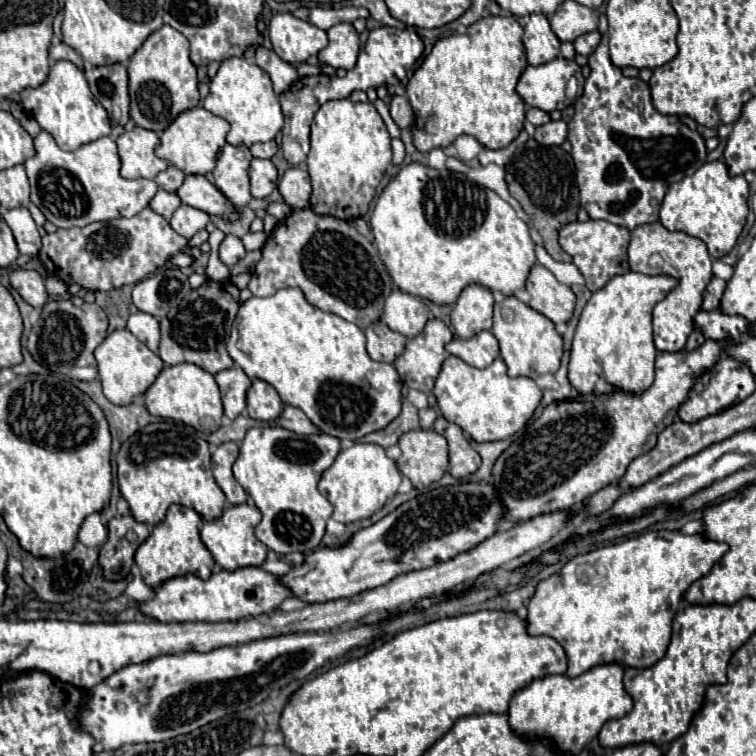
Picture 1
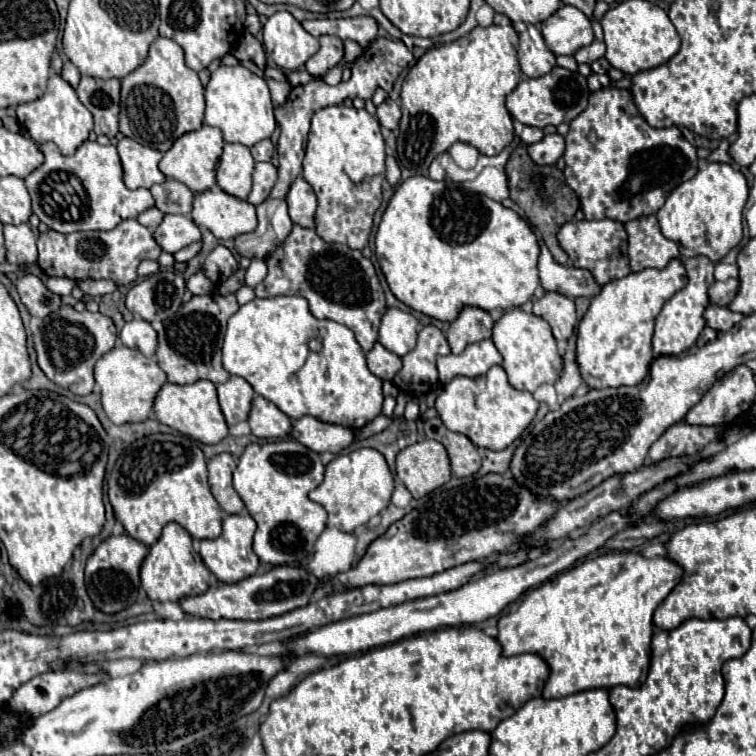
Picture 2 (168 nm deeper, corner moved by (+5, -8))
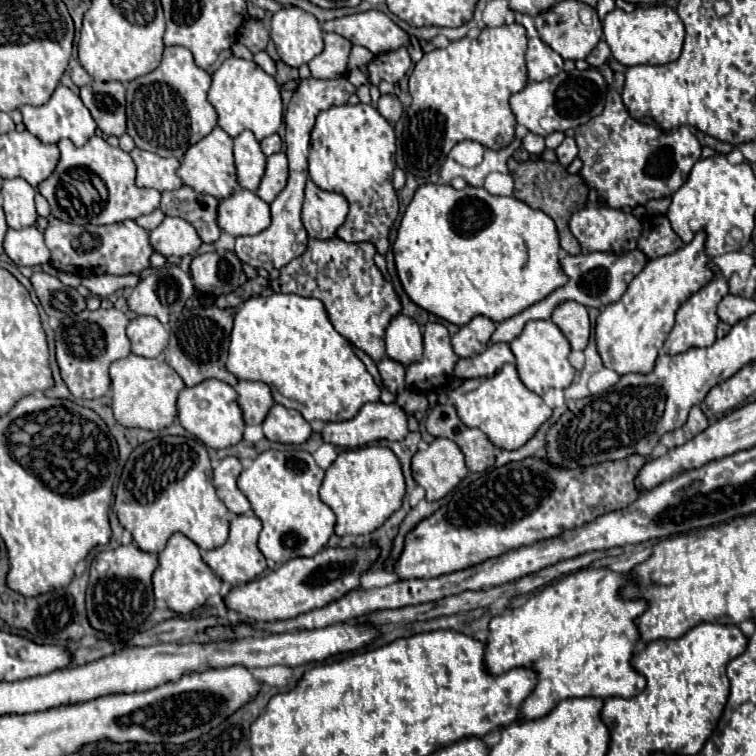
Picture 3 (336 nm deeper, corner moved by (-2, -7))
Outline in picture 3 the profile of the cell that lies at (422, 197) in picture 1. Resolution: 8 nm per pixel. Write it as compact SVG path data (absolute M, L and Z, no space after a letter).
M424 184L416 190L394 242L396 270L406 294L420 308L456 326L468 324L474 316L504 322L564 286L568 276L560 268L558 254L560 238L556 224L542 210L534 210L514 196L492 196L484 188L474 186L454 190L450 184Z

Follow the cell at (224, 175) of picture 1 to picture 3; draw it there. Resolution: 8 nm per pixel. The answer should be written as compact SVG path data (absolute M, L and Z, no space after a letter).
M244 130L240 136L234 138L234 158L238 170L238 184L254 192L260 186L266 170L266 156L252 132Z

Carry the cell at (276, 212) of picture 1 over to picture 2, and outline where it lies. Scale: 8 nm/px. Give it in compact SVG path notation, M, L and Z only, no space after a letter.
M221 189L195 193L191 219L197 225L207 227L217 239L233 239L257 227L255 207L227 195Z

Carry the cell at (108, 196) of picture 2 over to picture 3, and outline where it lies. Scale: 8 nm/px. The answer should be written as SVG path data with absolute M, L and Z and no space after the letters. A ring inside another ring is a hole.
M92 136L84 146L76 148L70 140L60 140L58 142L58 148L60 148L60 162L56 166L56 170L52 172L52 176L48 180L44 180L40 186L38 186L38 192L48 200L50 204L50 210L52 210L52 216L64 220L64 222L72 222L72 224L116 224L116 222L122 222L122 220L128 220L128 218L138 218L142 214L150 214L158 208L160 204L160 192L154 190L154 188L138 188L134 178L136 178L136 166L130 158L128 152L120 150L120 148L114 148L110 146L104 138L100 136ZM92 176L98 176L106 190L108 190L108 196L102 198L98 194L98 190L94 188L92 184Z

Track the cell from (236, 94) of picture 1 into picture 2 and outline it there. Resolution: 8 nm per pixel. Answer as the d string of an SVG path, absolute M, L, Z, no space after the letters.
M243 65L217 67L211 73L209 85L205 87L205 103L205 123L221 129L225 143L241 143L245 147L253 147L255 143L269 139L275 131L269 87L263 77L255 75Z

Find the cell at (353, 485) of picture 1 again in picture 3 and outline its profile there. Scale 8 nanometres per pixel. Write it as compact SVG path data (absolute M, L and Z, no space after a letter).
M362 446L354 450L344 450L326 470L320 498L336 514L336 534L362 536L372 534L380 528L400 506L406 494L406 484L402 476L400 462L396 454L386 446Z

